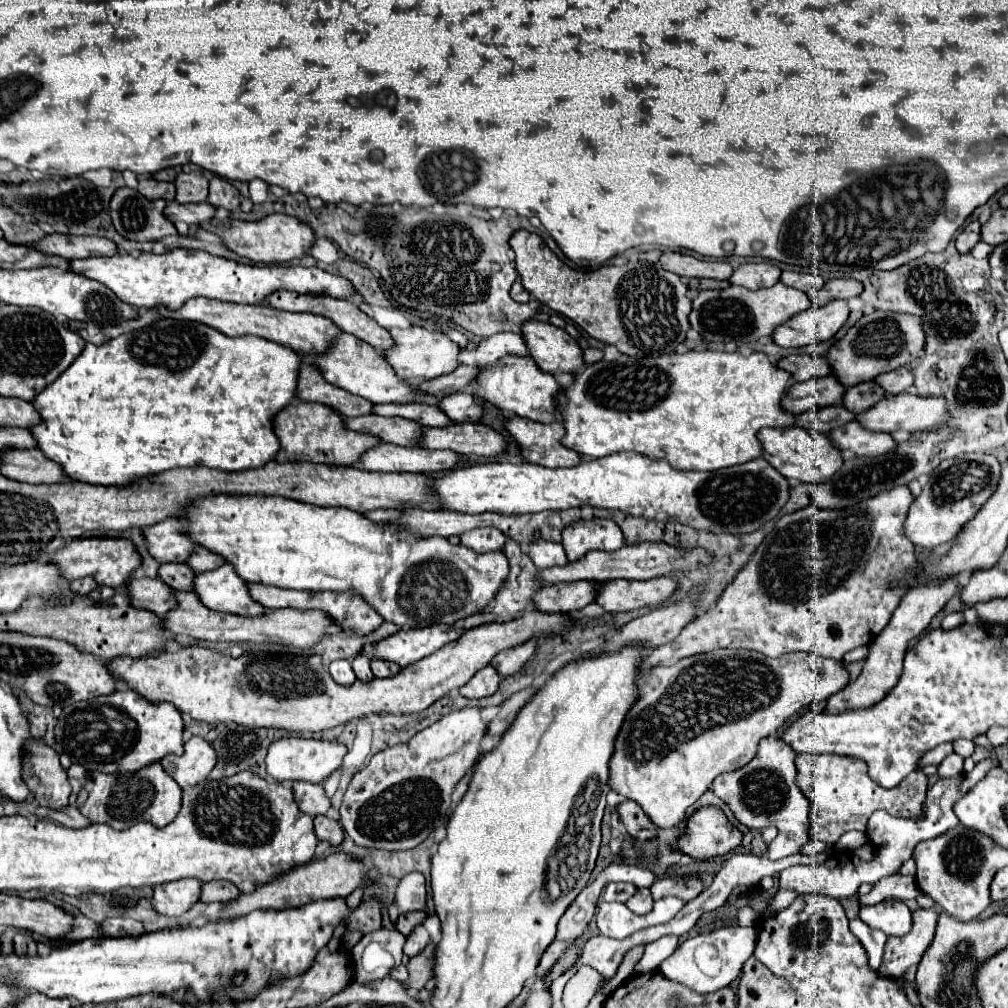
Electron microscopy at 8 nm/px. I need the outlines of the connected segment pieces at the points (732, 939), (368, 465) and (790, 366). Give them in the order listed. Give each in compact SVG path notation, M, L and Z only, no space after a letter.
M721 927L711 933L701 933L697 937L685 939L673 955L669 955L661 965L659 971L667 977L686 985L700 994L715 993L717 989L727 987L735 981L741 973L743 963L753 955L757 941L757 931L749 927Z
M381 443L361 457L361 467L367 471L407 471L407 473L441 473L457 469L461 455L453 451L431 451L425 447L401 447Z
M789 355L777 363L781 369L789 371L795 381L809 381L815 377L823 377L831 373L827 359L813 357L813 355Z

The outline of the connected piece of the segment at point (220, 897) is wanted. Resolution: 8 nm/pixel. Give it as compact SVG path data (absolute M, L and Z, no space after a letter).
M209 881L209 883L203 883L201 901L203 903L211 903L211 901L229 903L235 897L239 897L239 893L241 891L233 883L229 883L229 881Z

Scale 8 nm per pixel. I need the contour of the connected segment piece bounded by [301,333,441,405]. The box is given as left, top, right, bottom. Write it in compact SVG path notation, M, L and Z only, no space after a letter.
M341 333L339 339L335 341L335 345L329 349L329 353L325 355L301 355L303 363L315 363L321 373L325 375L325 379L353 395L361 395L365 399L369 399L371 403L397 403L397 405L407 405L407 403L423 403L423 405L439 405L441 399L433 397L413 385L409 385L407 381L399 379L393 373L393 367L389 365L389 361L385 361L385 355L377 349L373 349L369 343L349 335L349 333Z

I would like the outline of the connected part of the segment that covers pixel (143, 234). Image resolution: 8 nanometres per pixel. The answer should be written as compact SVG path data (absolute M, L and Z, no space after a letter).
M119 187L111 199L111 219L115 229L135 241L159 241L175 235L175 225L165 217L165 199L149 201L137 189Z

